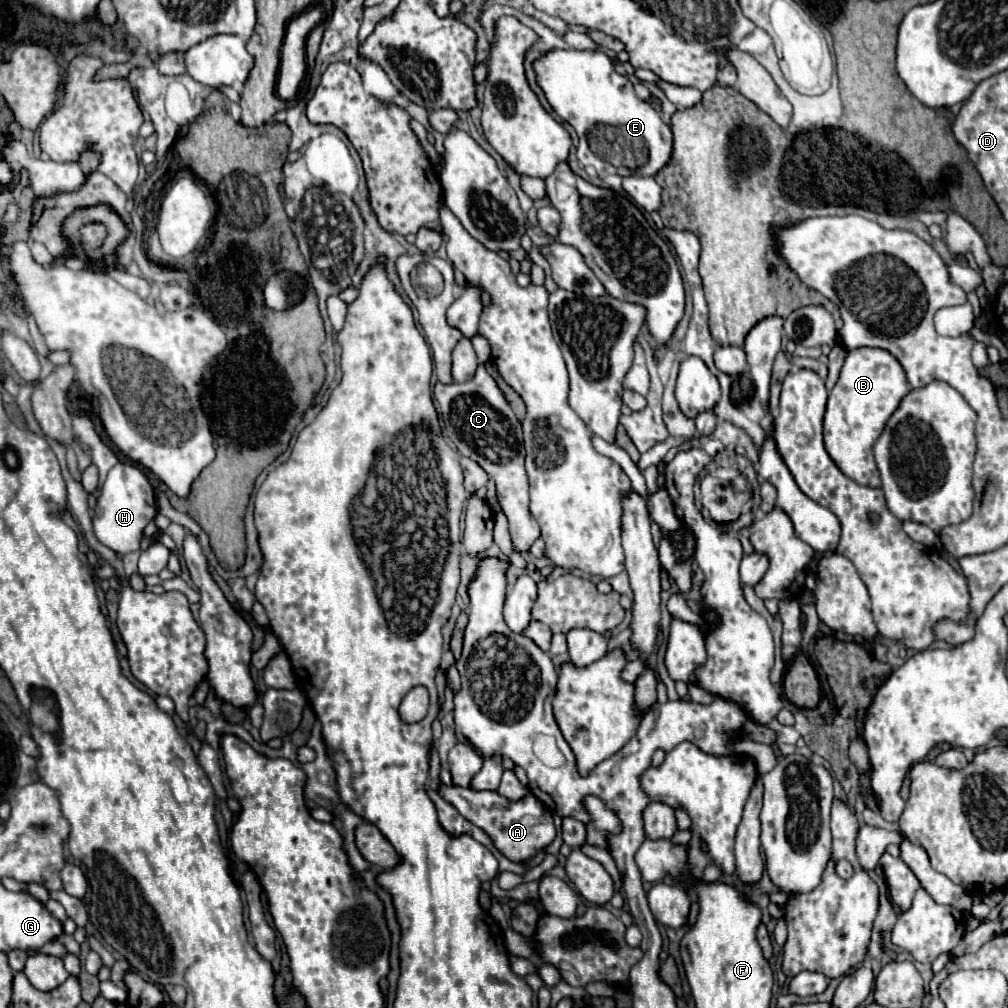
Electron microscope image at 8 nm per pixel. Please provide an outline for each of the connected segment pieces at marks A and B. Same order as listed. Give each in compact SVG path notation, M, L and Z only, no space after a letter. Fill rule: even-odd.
M441 785L439 795L449 801L467 821L483 829L493 845L511 861L531 861L537 853L541 853L545 847L551 845L555 839L555 827L551 811L533 795L523 797L519 801L507 801L495 791L475 791L471 787L445 787Z
M853 349L841 369L839 381L829 393L823 423L825 449L835 465L853 481L867 487L879 487L879 471L871 461L873 443L881 435L887 419L897 409L901 397L909 391L903 367L885 349Z

